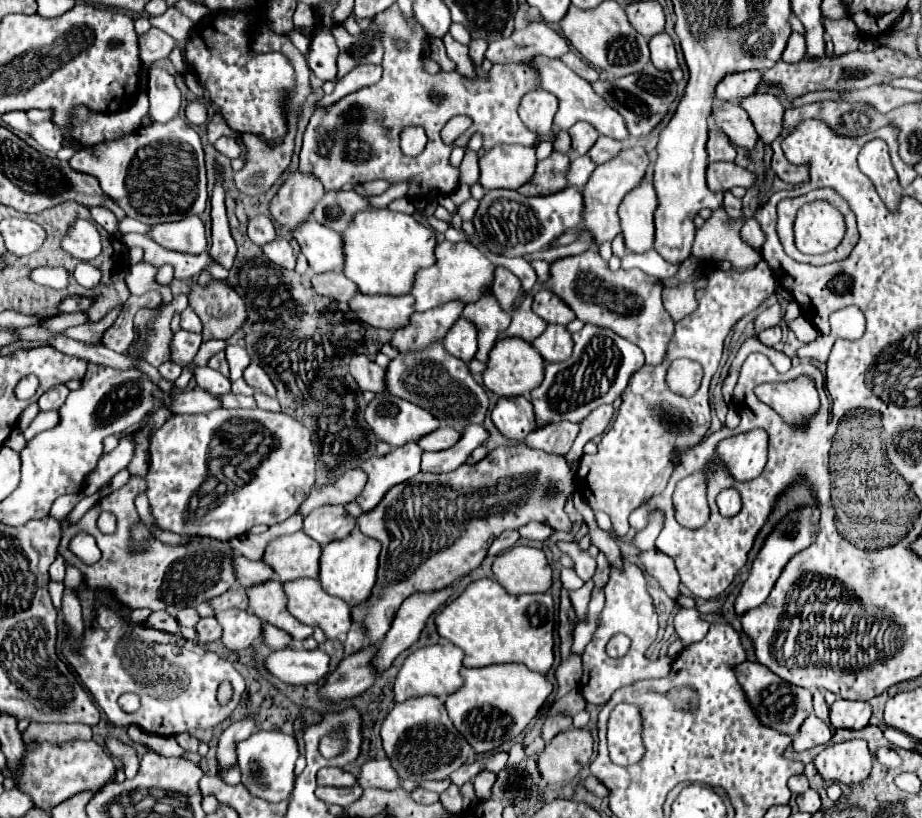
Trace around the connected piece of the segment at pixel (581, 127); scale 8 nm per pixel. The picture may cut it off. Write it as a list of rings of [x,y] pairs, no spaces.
[[[575,123],[569,129],[569,135],[571,135],[571,141],[573,141],[573,151],[577,155],[585,155],[589,151],[589,147],[599,137],[599,133],[595,131],[595,127],[591,127],[589,123]]]

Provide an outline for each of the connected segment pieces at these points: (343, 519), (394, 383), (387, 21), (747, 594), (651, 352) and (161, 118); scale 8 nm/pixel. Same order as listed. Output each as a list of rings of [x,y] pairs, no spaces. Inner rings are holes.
[[[323,505],[313,509],[303,521],[303,533],[325,545],[347,537],[355,529],[355,519],[341,505]]]
[[[441,343],[429,347],[429,351],[415,351],[413,355],[397,355],[389,361],[385,369],[385,389],[401,399],[407,399],[431,415],[435,415],[443,425],[463,429],[469,423],[483,423],[489,409],[489,399],[485,389],[471,377],[467,363],[449,355]]]
[[[397,5],[379,13],[371,27],[379,27],[383,31],[381,41],[385,55],[381,81],[339,99],[333,107],[317,109],[303,133],[299,169],[319,177],[325,191],[341,189],[345,183],[357,185],[375,179],[395,183],[413,177],[417,181],[419,195],[449,195],[459,183],[459,171],[449,165],[451,147],[441,141],[441,129],[455,115],[465,115],[473,121],[473,125],[457,137],[457,145],[467,145],[467,139],[473,133],[483,135],[483,147],[487,151],[497,143],[535,145],[539,135],[529,131],[517,115],[521,97],[539,87],[537,75],[531,67],[517,63],[493,65],[489,81],[467,81],[455,71],[429,75],[421,67],[421,41],[425,31],[417,23],[415,31],[411,31]],[[399,41],[407,43],[407,49],[397,49]],[[405,125],[421,125],[427,133],[427,147],[417,157],[407,157],[397,147],[397,135]]]
[[[805,507],[803,511],[785,517],[785,519],[775,527],[775,531],[765,539],[763,549],[759,551],[757,559],[753,561],[751,575],[749,575],[749,579],[743,583],[743,587],[741,587],[741,591],[739,591],[737,599],[735,599],[735,613],[737,613],[737,615],[743,615],[745,611],[755,609],[755,607],[759,607],[761,603],[765,603],[765,599],[769,597],[769,591],[773,589],[773,585],[775,585],[775,581],[779,579],[779,575],[781,575],[783,567],[787,565],[787,561],[789,561],[795,553],[799,553],[799,551],[803,551],[805,547],[811,545],[811,541],[813,541],[813,531],[811,531],[809,515],[811,515],[811,507]]]
[[[583,251],[553,261],[549,265],[549,279],[543,287],[561,295],[567,307],[571,307],[583,323],[613,329],[617,335],[633,341],[645,353],[645,363],[663,361],[675,323],[661,303],[663,285],[657,277],[651,277],[641,269],[619,269],[615,281],[615,273],[597,251]]]
[[[157,65],[149,67],[147,95],[151,103],[151,109],[149,109],[151,121],[165,123],[177,117],[181,107],[181,91],[175,85],[175,77],[167,69]]]

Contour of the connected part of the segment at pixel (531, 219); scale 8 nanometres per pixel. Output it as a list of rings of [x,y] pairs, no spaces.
[[[573,187],[547,197],[525,197],[517,191],[495,189],[487,191],[479,203],[475,213],[475,235],[497,255],[521,257],[547,249],[561,233],[581,227],[583,209],[583,193]]]

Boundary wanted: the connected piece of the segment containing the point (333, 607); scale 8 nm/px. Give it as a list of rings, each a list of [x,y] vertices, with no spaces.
[[[295,579],[283,583],[287,595],[287,611],[305,625],[321,627],[327,639],[337,639],[351,627],[351,607],[325,593],[317,579]]]

